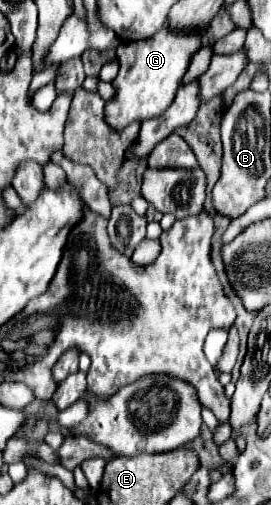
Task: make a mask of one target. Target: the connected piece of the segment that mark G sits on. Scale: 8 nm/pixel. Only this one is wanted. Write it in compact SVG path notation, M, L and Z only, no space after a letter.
M162 28L148 40L120 42L116 58L120 72L112 80L116 96L104 106L104 120L114 130L124 130L132 122L144 122L162 114L174 100L180 86L180 78L186 72L190 56L200 48L200 34L174 34Z

